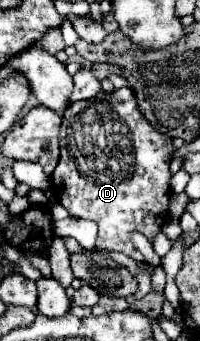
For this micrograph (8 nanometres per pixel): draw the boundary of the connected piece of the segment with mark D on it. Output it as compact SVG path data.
M120 88L112 94L100 92L92 102L74 102L64 112L64 122L60 130L60 162L52 172L54 194L60 204L74 218L88 218L98 224L96 248L122 252L136 262L144 262L144 256L136 250L130 240L132 232L144 234L148 240L162 230L168 220L168 200L170 200L170 156L174 154L172 138L154 130L144 114L140 112L132 90Z

